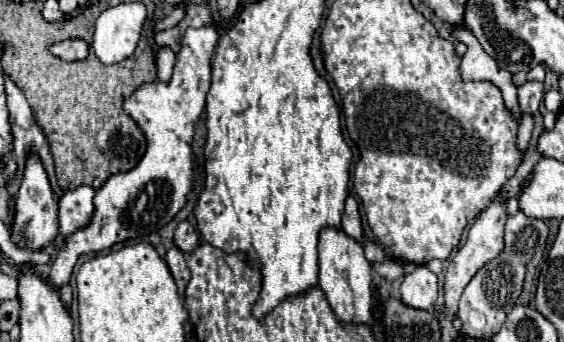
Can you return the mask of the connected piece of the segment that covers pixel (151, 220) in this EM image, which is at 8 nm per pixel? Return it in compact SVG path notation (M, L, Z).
M215 23L203 25L199 29L187 27L181 39L181 51L175 59L171 81L143 83L123 101L125 113L139 125L145 135L147 151L135 165L135 169L111 175L107 179L107 183L95 195L95 213L89 227L65 239L65 245L53 259L49 271L51 287L57 293L63 285L69 283L79 255L101 251L115 243L159 231L185 207L187 193L193 185L191 179L195 155L191 149L191 141L195 125L205 109L205 95L211 85L211 57L215 53L217 41L219 33Z

